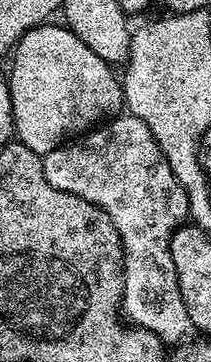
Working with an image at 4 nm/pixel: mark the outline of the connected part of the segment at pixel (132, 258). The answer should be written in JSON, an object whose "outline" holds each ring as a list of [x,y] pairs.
{"outline":[[[122,113],[47,153],[43,173],[55,189],[83,197],[111,217],[125,254],[124,318],[155,333],[166,345],[190,338],[194,334],[191,317],[179,293],[175,261],[171,261],[171,237],[190,218],[189,198],[149,126],[139,117]]]}

